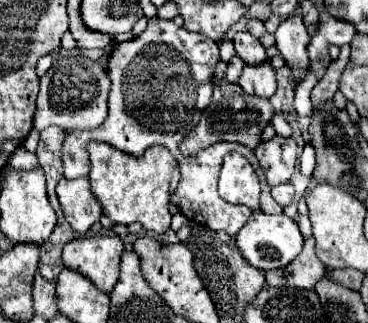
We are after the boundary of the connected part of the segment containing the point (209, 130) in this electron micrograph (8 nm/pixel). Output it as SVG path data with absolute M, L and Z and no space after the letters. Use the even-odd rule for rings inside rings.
M220 62L216 66L216 84L214 84L214 96L208 106L208 110L202 114L198 128L194 128L192 134L188 134L180 142L180 152L184 154L196 154L198 150L216 144L216 142L238 142L248 146L250 150L256 150L256 146L262 142L260 132L270 124L274 116L274 108L268 100L248 96L238 84L228 84L224 80L226 74L226 62Z

